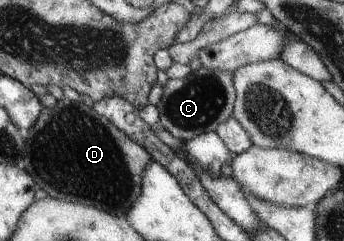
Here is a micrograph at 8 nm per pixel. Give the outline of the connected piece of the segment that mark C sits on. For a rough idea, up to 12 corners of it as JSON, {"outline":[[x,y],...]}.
{"outline":[[233,72],[170,78],[159,123],[182,142],[233,115]]}

